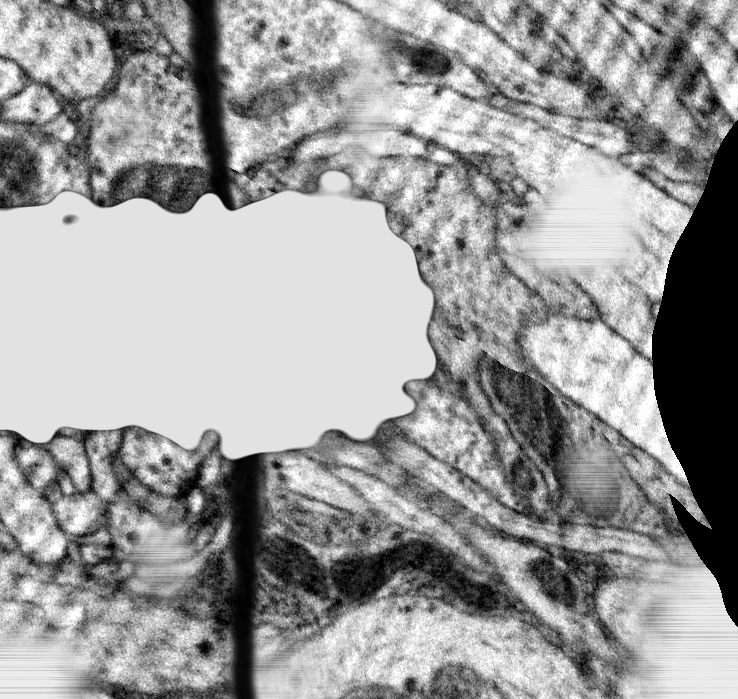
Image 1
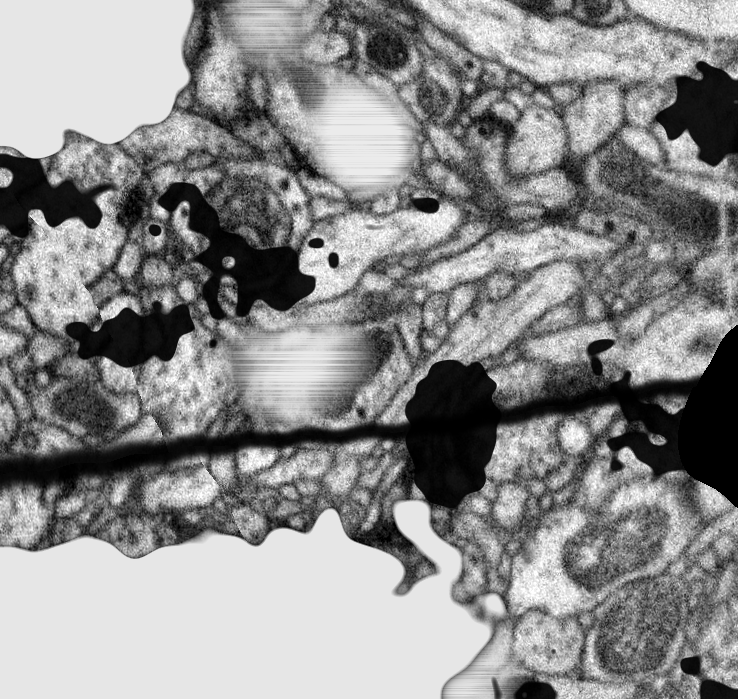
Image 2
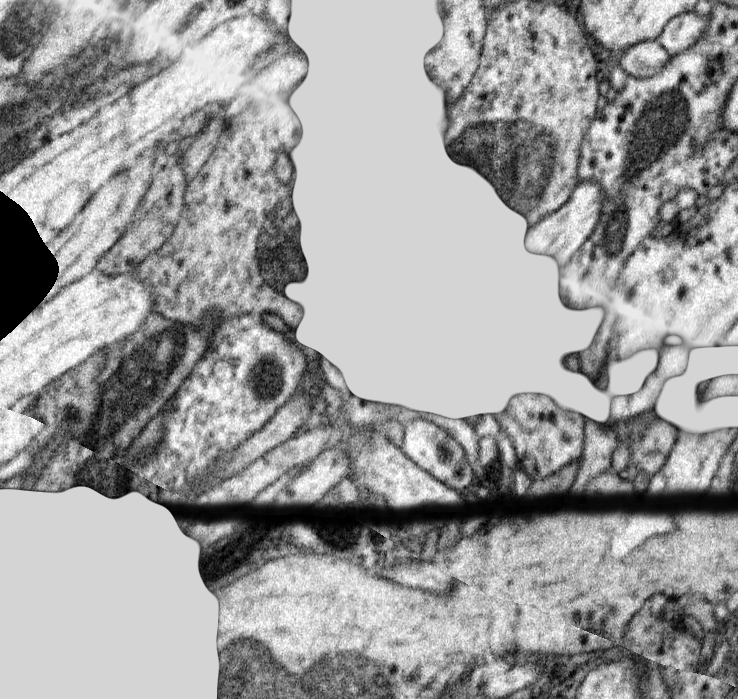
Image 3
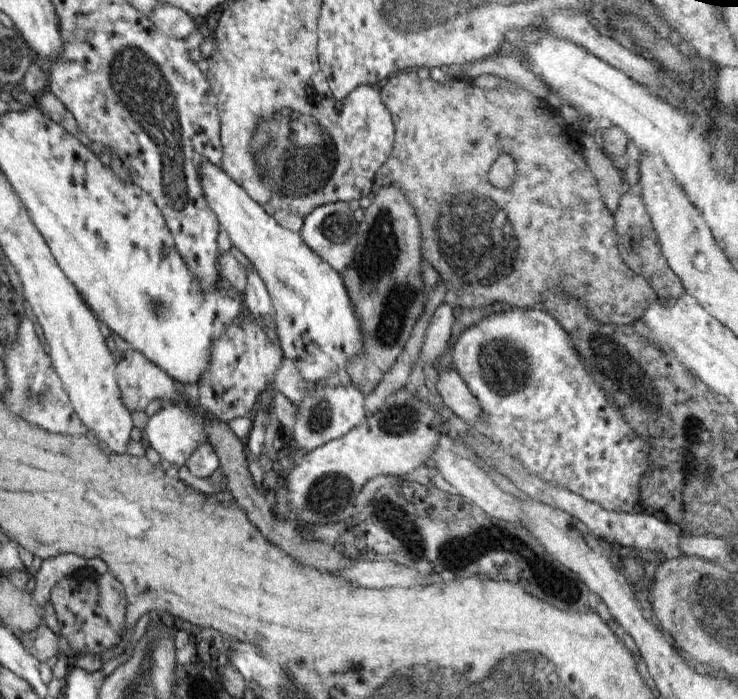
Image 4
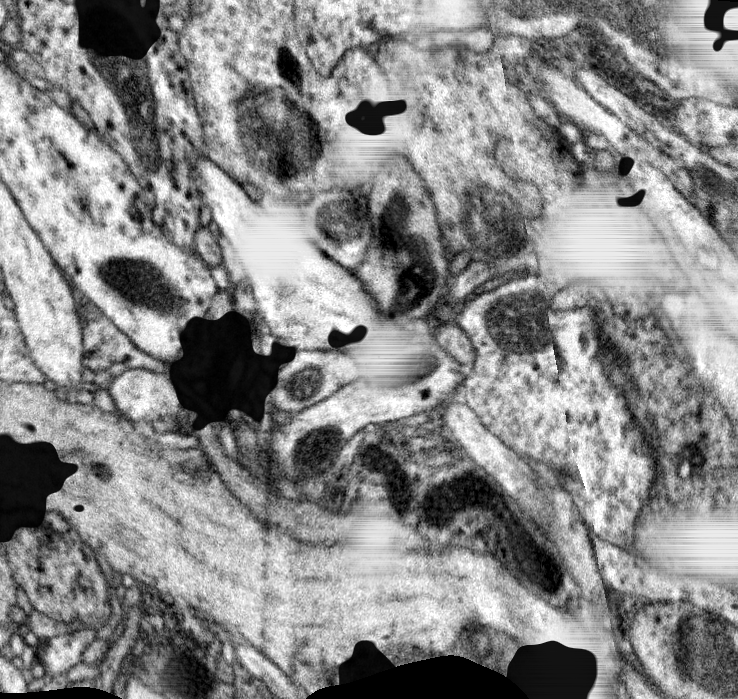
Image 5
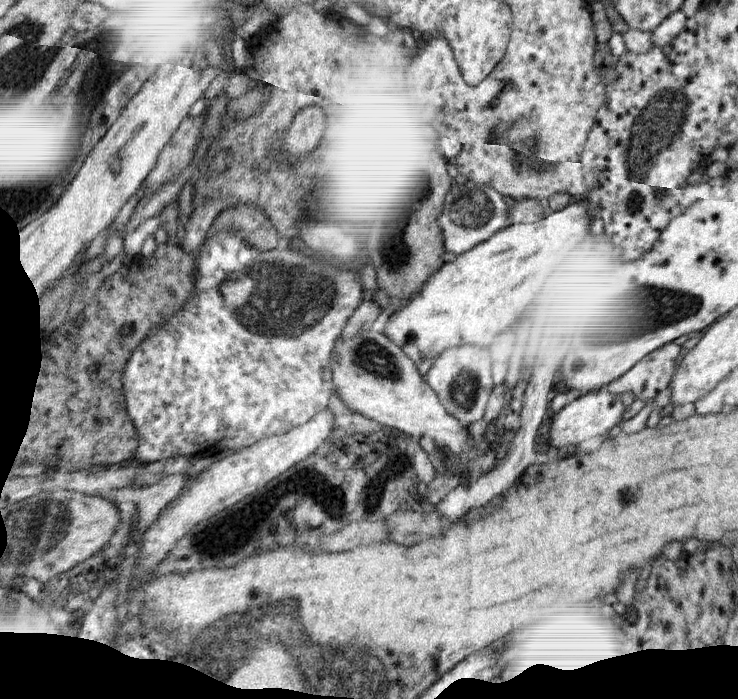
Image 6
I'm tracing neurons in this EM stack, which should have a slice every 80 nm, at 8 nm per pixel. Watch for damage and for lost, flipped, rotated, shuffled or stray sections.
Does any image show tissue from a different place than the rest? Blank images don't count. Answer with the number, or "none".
2

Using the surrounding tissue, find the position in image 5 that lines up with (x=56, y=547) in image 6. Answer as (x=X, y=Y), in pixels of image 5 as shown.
(x=676, y=664)

